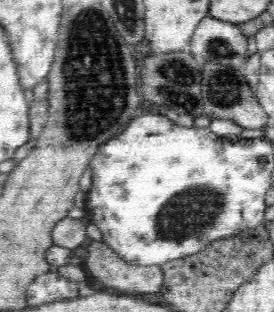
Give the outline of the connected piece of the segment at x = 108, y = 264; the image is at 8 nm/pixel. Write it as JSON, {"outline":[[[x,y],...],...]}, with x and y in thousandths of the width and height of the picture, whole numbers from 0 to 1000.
{"outline":[[[339,776],[321,795],[321,827],[307,830],[299,853],[314,859],[325,875],[347,894],[347,920],[358,926],[350,907],[394,920],[394,926],[423,926],[423,933],[467,933],[467,939],[569,939],[584,920],[591,920],[599,885],[591,849],[584,846],[482,846],[453,837],[449,824],[438,824],[434,811],[423,811],[416,798],[394,792],[376,776]]]}

